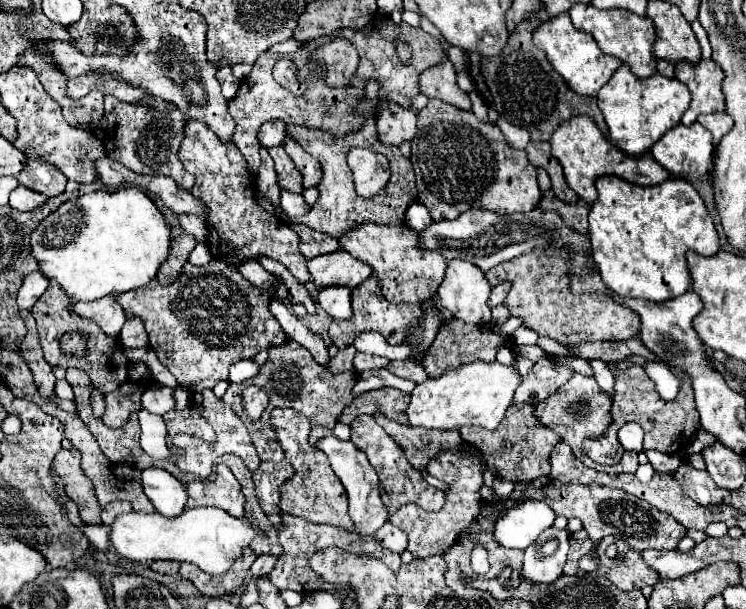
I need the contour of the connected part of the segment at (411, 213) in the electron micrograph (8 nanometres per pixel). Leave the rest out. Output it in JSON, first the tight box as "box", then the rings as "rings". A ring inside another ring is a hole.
{"box":[406,201,432,233],"rings":[[[416,201],[416,203],[412,203],[410,209],[406,211],[406,223],[408,223],[408,227],[412,227],[414,231],[422,233],[422,231],[426,231],[426,227],[430,227],[432,217],[430,217],[428,209],[426,209],[422,203]]]}

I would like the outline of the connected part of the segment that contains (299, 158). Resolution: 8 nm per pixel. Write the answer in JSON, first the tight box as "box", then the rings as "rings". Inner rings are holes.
{"box":[284,137,322,189],"rings":[[[286,137],[284,147],[286,147],[286,153],[290,155],[290,159],[294,161],[296,169],[298,169],[298,171],[302,173],[302,177],[304,177],[304,181],[302,181],[304,189],[314,187],[314,185],[320,181],[320,177],[322,177],[322,169],[320,169],[320,165],[318,165],[318,161],[316,161],[312,155],[308,155],[308,153],[306,153],[294,139],[290,139],[290,137]]]}

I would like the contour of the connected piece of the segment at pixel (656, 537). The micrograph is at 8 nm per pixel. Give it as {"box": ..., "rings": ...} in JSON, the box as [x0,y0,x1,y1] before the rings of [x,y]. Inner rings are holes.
{"box":[524,481,686,573],"rings":[[[550,481],[544,489],[530,489],[524,499],[540,499],[546,501],[556,515],[564,517],[578,517],[584,523],[584,529],[594,543],[594,549],[584,555],[578,561],[578,567],[586,573],[592,573],[598,569],[600,561],[596,557],[596,547],[602,537],[614,535],[616,539],[626,541],[632,549],[644,551],[644,549],[676,549],[680,539],[686,537],[686,527],[678,523],[668,513],[652,507],[650,503],[622,491],[616,487],[602,487],[602,485],[572,485],[572,483],[560,483]]]}

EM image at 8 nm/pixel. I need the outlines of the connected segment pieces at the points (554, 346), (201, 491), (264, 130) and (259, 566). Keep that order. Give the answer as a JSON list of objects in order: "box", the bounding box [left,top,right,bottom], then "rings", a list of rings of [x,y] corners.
[{"box":[538,337,570,355],"rings":[[[540,337],[540,339],[538,339],[538,345],[540,345],[542,349],[546,349],[548,353],[554,353],[554,355],[570,355],[570,353],[566,353],[566,349],[564,349],[558,341],[554,341],[554,339]]]},{"box":[188,465,244,517],"rings":[[[226,465],[216,467],[214,481],[192,481],[188,489],[188,507],[214,505],[228,511],[234,517],[244,517],[244,495],[240,483]]]},{"box":[258,121,286,147],"rings":[[[266,121],[258,131],[258,139],[264,147],[276,147],[284,141],[284,137],[286,133],[282,121]]]},{"box":[250,553,278,573],"rings":[[[270,553],[260,555],[260,557],[254,561],[254,565],[250,567],[250,573],[266,573],[266,571],[270,571],[270,569],[276,565],[276,559],[278,559],[278,557],[274,557],[274,555],[270,555]]]}]

